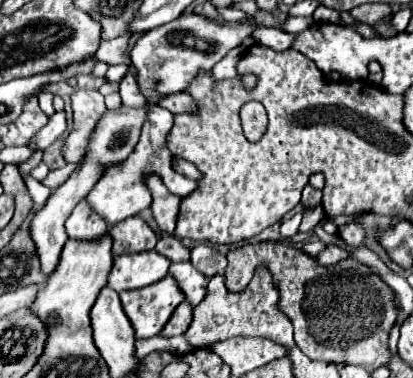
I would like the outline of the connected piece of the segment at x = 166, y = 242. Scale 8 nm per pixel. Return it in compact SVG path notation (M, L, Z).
M173 235L169 237L161 237L155 245L155 251L161 253L163 257L167 257L169 261L177 263L177 261L189 261L189 249Z

